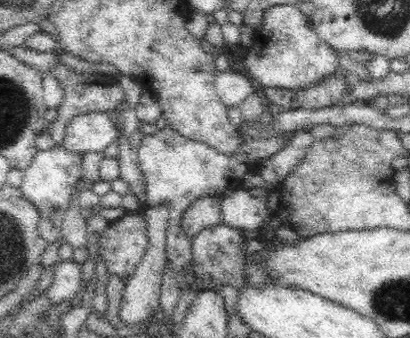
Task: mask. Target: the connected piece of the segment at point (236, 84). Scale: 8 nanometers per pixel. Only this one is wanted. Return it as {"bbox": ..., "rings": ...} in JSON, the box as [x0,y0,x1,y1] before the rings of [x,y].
{"bbox":[214,69,259,110],"rings":[[[233,69],[229,72],[218,73],[214,89],[227,110],[239,108],[250,95],[259,92],[247,73],[237,73]]]}

